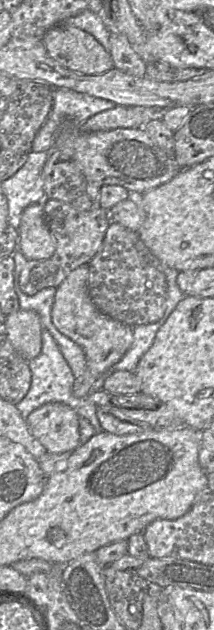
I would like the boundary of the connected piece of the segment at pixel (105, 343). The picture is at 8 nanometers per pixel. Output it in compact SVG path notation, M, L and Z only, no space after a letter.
M88 264L71 271L57 287L51 311L55 327L78 344L86 357L85 372L73 384L72 393L77 398L89 395L96 380L117 363L133 343L133 327L103 314L92 302L88 292L88 276Z

